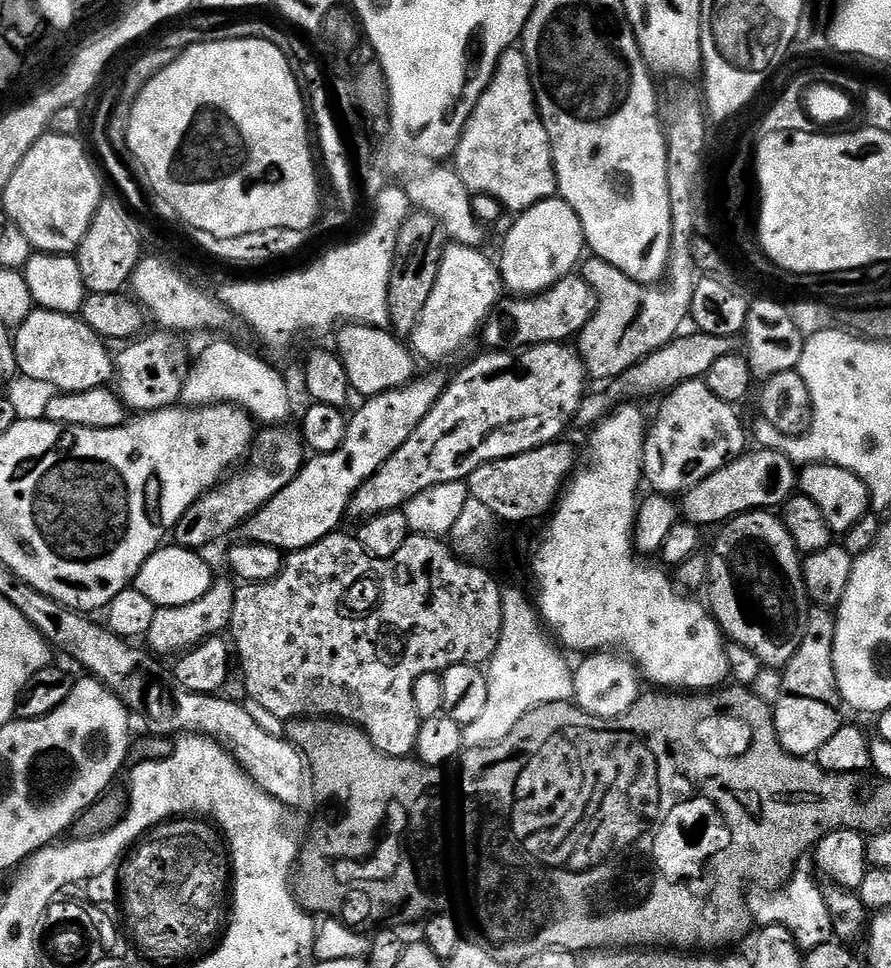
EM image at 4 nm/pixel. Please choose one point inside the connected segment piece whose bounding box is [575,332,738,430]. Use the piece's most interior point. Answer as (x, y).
(686, 358)

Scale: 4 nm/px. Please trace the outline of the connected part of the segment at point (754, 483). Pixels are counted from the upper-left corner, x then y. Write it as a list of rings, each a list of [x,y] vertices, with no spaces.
[[[757,447],[756,452],[745,451],[737,460],[730,460],[722,470],[702,478],[682,496],[682,516],[693,524],[723,526],[736,516],[747,512],[776,510],[798,492],[798,468],[786,454],[772,448]]]

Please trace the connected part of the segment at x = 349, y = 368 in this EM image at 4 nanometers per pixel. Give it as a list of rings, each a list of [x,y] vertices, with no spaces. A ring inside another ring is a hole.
[[[345,323],[335,336],[334,348],[341,362],[346,366],[346,378],[350,382],[353,393],[361,392],[361,397],[377,396],[383,392],[401,388],[403,384],[410,383],[417,375],[417,361],[409,345],[387,327]]]

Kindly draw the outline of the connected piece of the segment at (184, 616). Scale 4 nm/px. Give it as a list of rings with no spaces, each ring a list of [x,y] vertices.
[[[217,579],[210,590],[206,590],[202,598],[198,598],[198,602],[190,602],[186,606],[157,608],[146,637],[146,644],[149,644],[147,647],[161,657],[168,656],[171,652],[183,654],[202,641],[209,640],[211,636],[221,635],[231,625],[236,597],[237,585],[231,579],[228,580]]]

